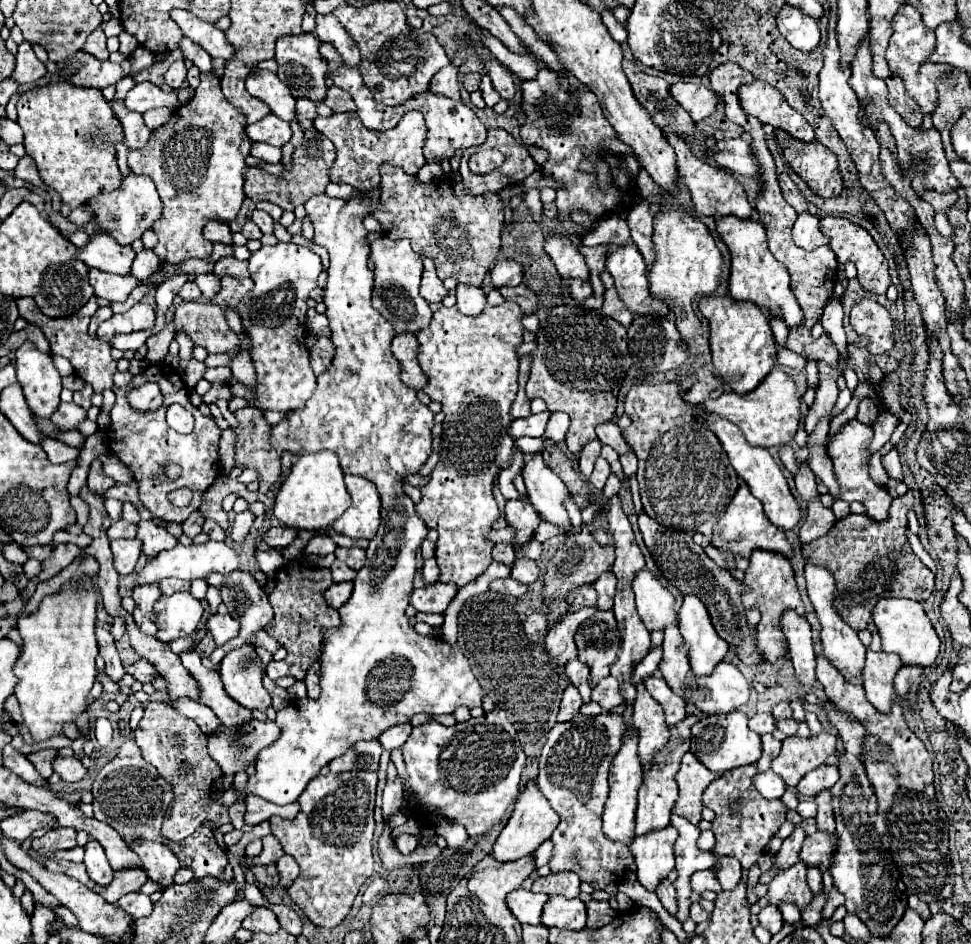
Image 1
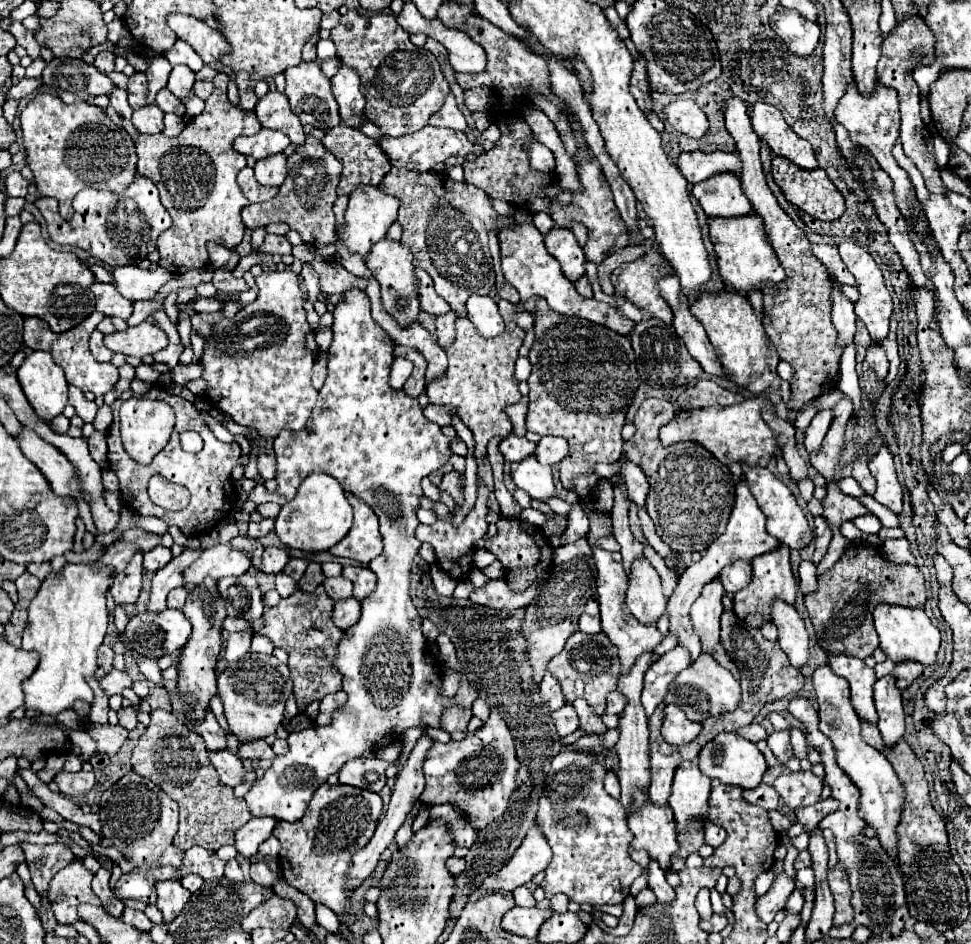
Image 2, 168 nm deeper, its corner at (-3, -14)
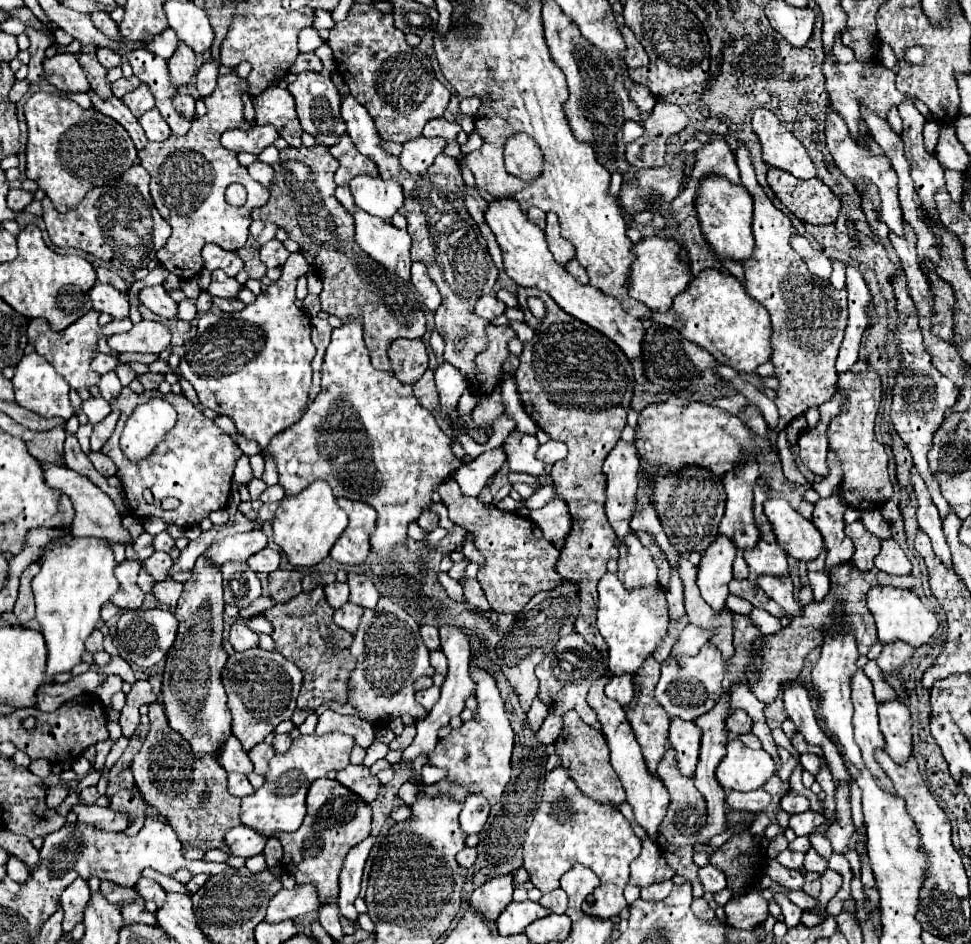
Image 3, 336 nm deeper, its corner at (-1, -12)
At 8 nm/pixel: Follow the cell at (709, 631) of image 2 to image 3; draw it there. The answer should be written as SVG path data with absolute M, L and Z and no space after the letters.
M719 536L703 554L697 574L697 586L701 590L703 600L715 610L715 614L725 610L725 602L729 596L727 584L733 580L733 558L737 548L725 536Z

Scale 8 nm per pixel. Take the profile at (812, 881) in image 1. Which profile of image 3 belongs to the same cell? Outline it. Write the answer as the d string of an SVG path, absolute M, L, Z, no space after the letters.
M811 848L807 854L805 854L805 870L811 870L811 872L817 872L817 874L823 874L827 868L827 862Z

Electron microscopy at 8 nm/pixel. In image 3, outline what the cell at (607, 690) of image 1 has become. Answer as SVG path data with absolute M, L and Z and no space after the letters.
M613 676L613 680L605 686L605 696L617 700L621 706L627 706L633 698L633 682L631 676Z

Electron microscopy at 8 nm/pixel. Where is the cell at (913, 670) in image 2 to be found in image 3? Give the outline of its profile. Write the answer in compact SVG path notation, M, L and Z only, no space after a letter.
M893 642L893 644L885 644L881 656L877 658L877 666L885 672L885 674L893 674L897 670L901 670L915 654L915 648L905 644L905 642Z

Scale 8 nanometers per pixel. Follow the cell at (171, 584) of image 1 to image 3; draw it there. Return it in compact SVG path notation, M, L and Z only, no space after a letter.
M163 580L163 582L155 582L155 584L153 584L153 596L155 596L161 604L169 606L171 610L175 608L175 604L177 604L177 600L179 600L181 590L183 590L183 584L179 584L179 582L175 582L175 580Z

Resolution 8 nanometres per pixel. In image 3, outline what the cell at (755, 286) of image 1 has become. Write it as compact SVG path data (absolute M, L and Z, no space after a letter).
M711 176L701 180L701 188L697 192L697 218L701 224L703 238L719 256L729 256L731 260L743 264L747 258L751 258L755 242L753 242L753 200L749 192L741 186L731 184L729 180L721 176Z

